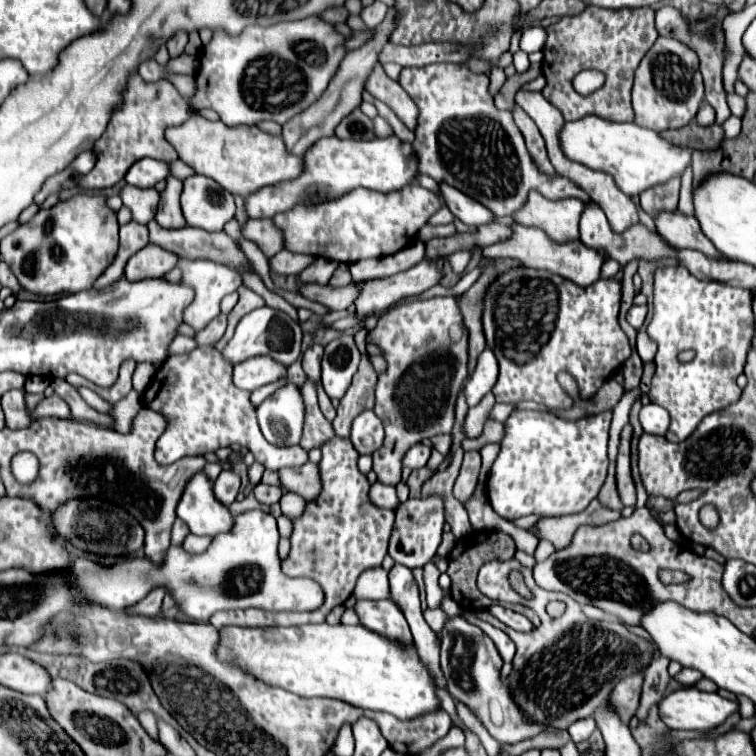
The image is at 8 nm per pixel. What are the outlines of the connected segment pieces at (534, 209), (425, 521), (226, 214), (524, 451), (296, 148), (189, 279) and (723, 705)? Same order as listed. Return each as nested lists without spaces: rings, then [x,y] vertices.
[[[531,190],[526,205],[514,213],[516,223],[534,225],[546,231],[558,243],[578,239],[578,219],[586,205],[580,199],[548,201],[536,190]]]
[[[430,495],[430,497],[420,497],[420,499],[408,499],[406,503],[400,503],[396,509],[396,523],[390,535],[390,545],[388,545],[388,555],[410,569],[414,567],[424,567],[434,555],[436,549],[442,541],[442,527],[446,523],[444,519],[444,499],[442,495]]]
[[[192,175],[184,179],[182,213],[190,227],[206,231],[222,231],[234,217],[234,197],[206,175]]]
[[[514,409],[504,423],[504,437],[500,441],[500,453],[488,475],[488,499],[492,509],[504,519],[518,519],[530,513],[542,517],[560,517],[568,513],[580,513],[598,495],[608,469],[608,429],[612,413],[600,413],[580,421],[560,419],[544,411]]]
[[[394,9],[388,11],[386,19],[378,25],[378,33],[366,43],[362,45],[360,49],[354,49],[350,51],[344,61],[340,63],[336,75],[332,77],[328,89],[324,91],[324,95],[312,103],[306,111],[302,111],[300,115],[294,115],[290,121],[286,121],[282,125],[282,135],[284,135],[284,143],[286,143],[286,149],[294,155],[304,155],[318,139],[322,137],[332,137],[334,135],[334,129],[336,125],[354,109],[360,105],[362,101],[362,89],[364,89],[364,81],[366,77],[370,75],[372,67],[378,63],[378,53],[382,49],[382,45],[388,43],[388,35],[390,35],[390,29],[394,27]]]
[[[178,259],[176,267],[180,267],[180,271],[182,271],[180,283],[186,283],[188,287],[194,289],[194,301],[184,311],[184,323],[188,323],[190,327],[194,327],[196,331],[204,329],[214,317],[218,317],[220,315],[220,301],[228,293],[234,293],[242,285],[242,279],[240,279],[238,273],[234,273],[232,269],[228,269],[228,267],[220,265],[220,263],[208,261],[208,259],[196,259],[196,261]]]
[[[680,687],[660,701],[660,717],[670,729],[708,731],[724,723],[740,709],[738,701],[706,693],[696,687]]]

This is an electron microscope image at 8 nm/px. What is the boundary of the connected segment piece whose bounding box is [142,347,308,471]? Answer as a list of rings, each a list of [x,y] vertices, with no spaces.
[[[196,347],[190,353],[168,357],[158,369],[154,385],[146,389],[142,401],[146,407],[162,413],[170,421],[156,442],[154,458],[160,465],[172,465],[188,455],[204,455],[228,447],[230,443],[250,449],[255,460],[270,471],[304,465],[308,461],[308,455],[300,445],[278,447],[264,439],[250,403],[250,393],[234,387],[232,365],[226,363],[214,347]]]

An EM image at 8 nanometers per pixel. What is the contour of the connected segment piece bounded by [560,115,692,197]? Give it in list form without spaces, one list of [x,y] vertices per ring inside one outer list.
[[[592,115],[566,123],[560,133],[560,143],[568,159],[612,175],[618,187],[630,197],[640,195],[642,191],[660,183],[668,183],[674,177],[682,177],[686,167],[692,163],[690,149],[662,139],[652,129],[638,127],[636,123],[612,123]]]

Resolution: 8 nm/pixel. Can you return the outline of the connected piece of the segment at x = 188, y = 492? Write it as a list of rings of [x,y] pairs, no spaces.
[[[204,471],[192,475],[192,479],[186,483],[176,507],[176,515],[194,535],[216,537],[220,533],[232,531],[234,527],[234,515],[214,497],[212,481]]]

